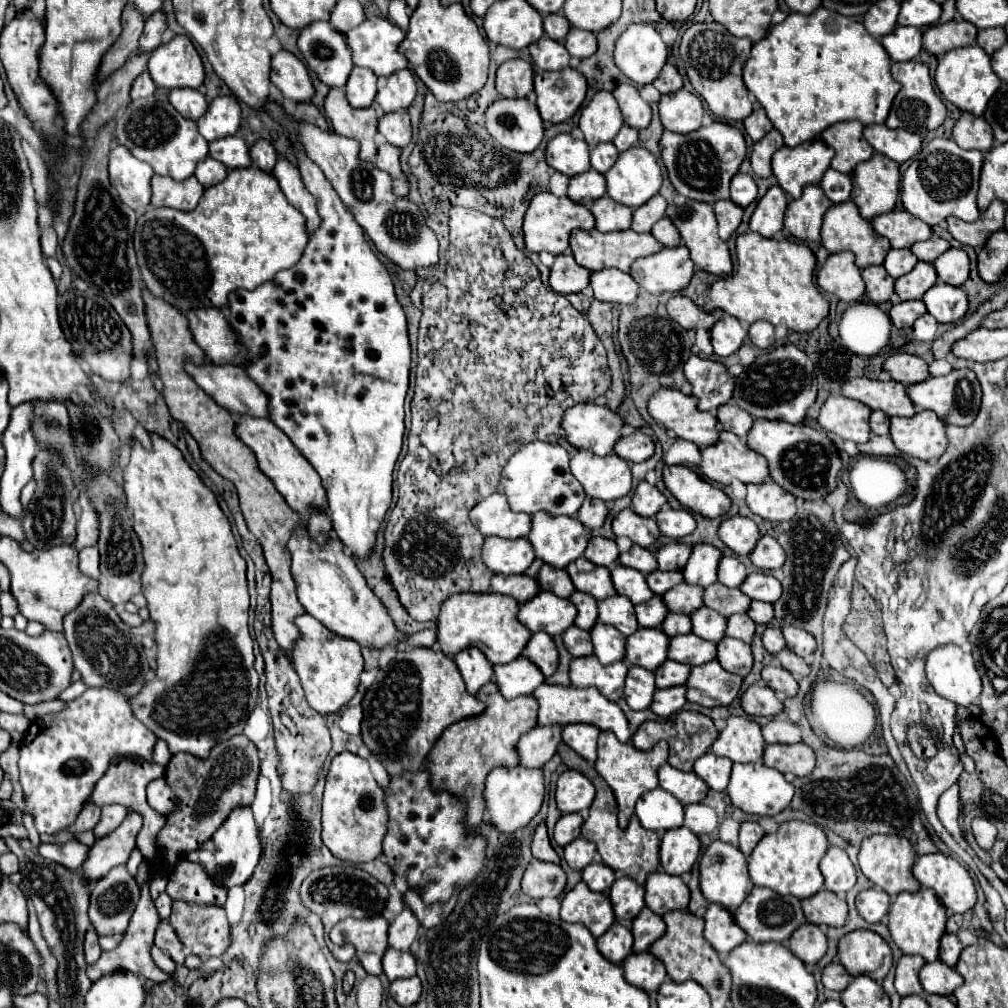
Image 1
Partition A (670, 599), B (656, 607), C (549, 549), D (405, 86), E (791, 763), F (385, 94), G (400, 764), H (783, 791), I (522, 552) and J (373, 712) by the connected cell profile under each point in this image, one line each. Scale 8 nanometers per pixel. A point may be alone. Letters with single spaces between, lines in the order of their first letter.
A
B
C
D F
E
G J
H
I

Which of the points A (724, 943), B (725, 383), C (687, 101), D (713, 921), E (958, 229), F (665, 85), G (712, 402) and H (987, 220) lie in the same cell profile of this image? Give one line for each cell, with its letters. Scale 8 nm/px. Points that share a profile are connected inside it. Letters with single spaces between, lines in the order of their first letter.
A D
B G
C
E H
F

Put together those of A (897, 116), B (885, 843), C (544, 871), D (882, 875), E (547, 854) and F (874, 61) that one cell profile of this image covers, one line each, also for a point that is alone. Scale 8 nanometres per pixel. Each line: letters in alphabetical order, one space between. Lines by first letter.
A
B D
C
E
F

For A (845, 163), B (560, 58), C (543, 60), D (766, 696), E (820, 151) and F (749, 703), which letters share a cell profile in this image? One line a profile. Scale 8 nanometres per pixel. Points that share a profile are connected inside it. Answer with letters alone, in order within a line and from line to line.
A
B C
D F
E

